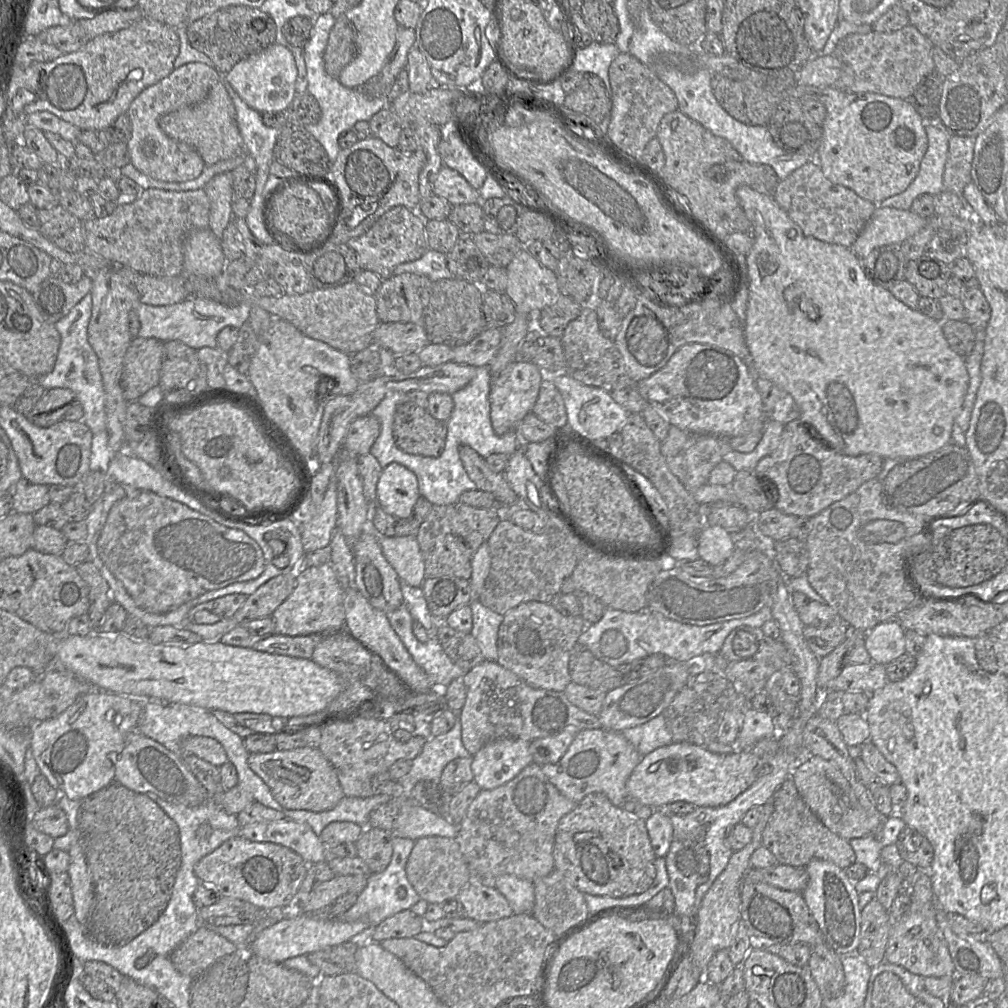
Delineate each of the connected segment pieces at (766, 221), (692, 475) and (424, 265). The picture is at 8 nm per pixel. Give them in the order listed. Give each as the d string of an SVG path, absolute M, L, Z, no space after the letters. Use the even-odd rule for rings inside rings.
M739 186L735 194L751 223L753 238L752 248L746 256L748 302L743 332L750 352L750 367L756 374L756 380L765 378L789 393L799 408L800 420L815 427L807 428L807 432L812 430L825 446L843 455L857 456L874 453L882 458L913 460L952 443L952 427L962 409L969 385L969 375L965 358L950 348L943 334L942 322L909 308L896 299L889 290L870 281L862 269L860 259L849 248L829 244L805 235L801 228L779 207L772 195L757 192L749 186ZM799 297L805 297L805 312L799 310Z
M671 425L667 437L661 442L661 453L670 471L689 492L693 492L707 484L711 471L722 461L721 438L710 434L691 433Z
M428 249L417 260L398 265L393 271L393 276L405 272L424 275L432 282L453 278L453 274L447 266L446 254L432 249Z

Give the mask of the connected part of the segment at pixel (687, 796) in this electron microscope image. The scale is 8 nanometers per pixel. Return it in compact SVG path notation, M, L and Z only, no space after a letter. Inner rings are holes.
M672 743L641 758L626 784L628 799L653 809L665 810L668 805L678 801L695 807L724 806L753 784L759 759L751 750L715 754L693 744Z

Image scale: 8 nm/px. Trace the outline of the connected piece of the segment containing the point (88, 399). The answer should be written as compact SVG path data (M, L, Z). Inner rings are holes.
M87 294L70 312L55 323L61 336L61 344L51 372L30 379L45 389L67 388L72 390L83 407L83 421L92 433L106 430L105 392L98 358L88 341L88 325L92 315L92 295Z

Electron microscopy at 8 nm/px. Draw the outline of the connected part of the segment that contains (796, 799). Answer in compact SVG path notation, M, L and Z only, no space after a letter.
M791 775L777 788L771 801L773 812L762 832L761 845L774 855L778 864L805 867L811 860L820 859L845 869L856 862L849 841L830 831L810 811L799 796Z

